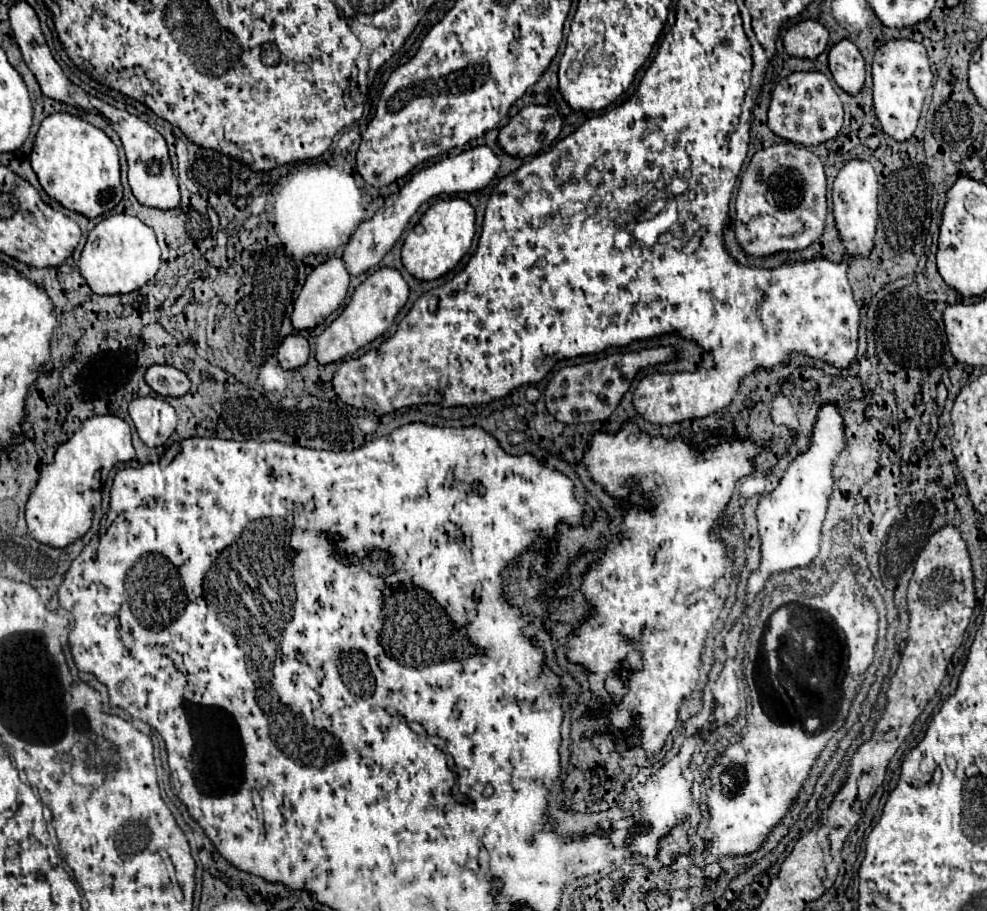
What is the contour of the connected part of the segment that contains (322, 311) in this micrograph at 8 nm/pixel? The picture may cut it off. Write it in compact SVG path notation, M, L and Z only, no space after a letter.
M330 258L328 262L320 264L318 268L314 268L314 272L306 278L304 288L300 290L296 302L294 302L294 312L292 312L292 326L296 330L310 330L316 328L320 324L326 322L326 318L338 310L346 298L348 292L348 272L344 268L344 262L340 258Z

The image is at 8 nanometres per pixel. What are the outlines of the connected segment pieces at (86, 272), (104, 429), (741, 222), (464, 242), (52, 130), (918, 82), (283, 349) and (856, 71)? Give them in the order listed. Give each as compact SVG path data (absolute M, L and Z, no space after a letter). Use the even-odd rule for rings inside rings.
M116 214L104 218L88 236L88 242L78 260L78 268L94 294L130 294L142 288L160 268L160 246L156 234L134 216ZM94 238L100 240L98 248L92 246Z
M94 416L82 424L70 440L58 446L54 460L42 468L36 488L26 502L28 534L48 546L64 548L80 540L92 526L94 506L100 500L100 488L108 478L108 472L118 462L134 458L134 446L130 440L130 426L118 416Z
M792 142L758 150L742 176L736 196L736 240L754 258L804 250L820 240L826 208L826 176L816 154Z
M440 200L420 218L418 226L408 232L402 246L402 264L418 280L436 280L450 272L470 250L474 238L474 208L462 200Z
M60 112L44 118L34 140L30 162L44 192L64 208L86 218L98 218L122 200L120 164L114 142L102 130L76 116Z
M892 40L880 46L872 64L873 104L882 130L898 142L912 138L920 118L926 90L932 86L932 70L926 48L912 40Z
M292 334L292 336L286 336L284 342L280 344L278 362L284 370L296 370L306 364L308 352L310 352L308 340L300 334Z
M840 40L838 44L834 44L828 54L828 66L836 84L844 92L858 94L862 90L866 64L856 44L852 44L850 40Z

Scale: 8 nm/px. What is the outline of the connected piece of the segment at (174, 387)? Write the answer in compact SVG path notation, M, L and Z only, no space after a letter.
M150 366L146 382L160 396L184 396L190 390L188 376L174 366Z

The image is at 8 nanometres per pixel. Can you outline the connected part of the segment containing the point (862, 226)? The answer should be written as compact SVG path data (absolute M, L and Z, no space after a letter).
M847 162L834 180L832 198L834 198L836 228L840 232L842 244L848 248L850 254L868 256L868 252L874 246L874 232L876 232L876 222L878 222L878 210L876 210L878 176L871 164L869 162Z

